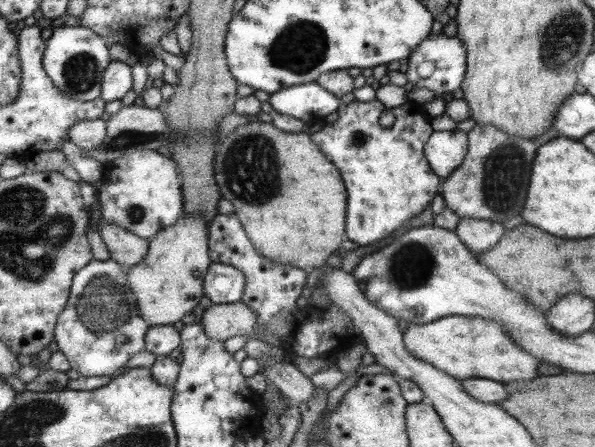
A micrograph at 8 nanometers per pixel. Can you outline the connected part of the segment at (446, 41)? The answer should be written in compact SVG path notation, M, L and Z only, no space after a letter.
M432 34L419 45L407 59L408 69L405 72L407 82L412 82L415 88L428 88L432 90L436 97L431 102L425 103L428 108L428 114L432 117L438 117L445 114L446 100L443 99L444 92L452 93L454 90L462 87L463 80L467 74L467 48L457 36L446 36L441 34Z

